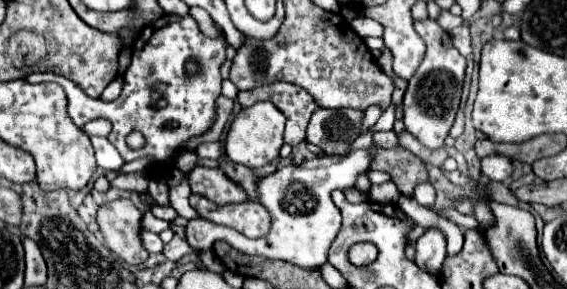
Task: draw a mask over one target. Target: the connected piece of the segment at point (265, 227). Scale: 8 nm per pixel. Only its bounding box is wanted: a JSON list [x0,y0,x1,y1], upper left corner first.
[189,195,269,239]

